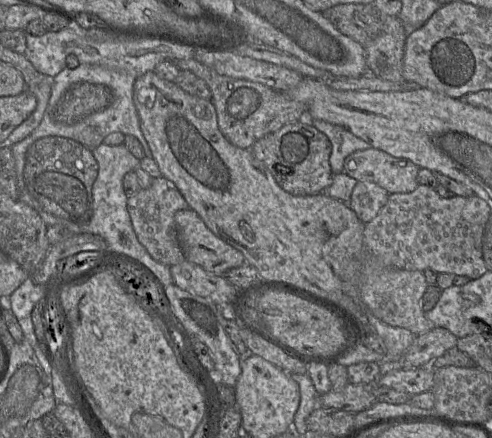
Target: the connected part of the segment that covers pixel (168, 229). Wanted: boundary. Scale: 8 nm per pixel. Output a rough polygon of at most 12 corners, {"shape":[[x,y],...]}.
{"shape":[[163,176],[128,196],[140,244],[170,267],[185,261],[174,215],[188,208]]}

